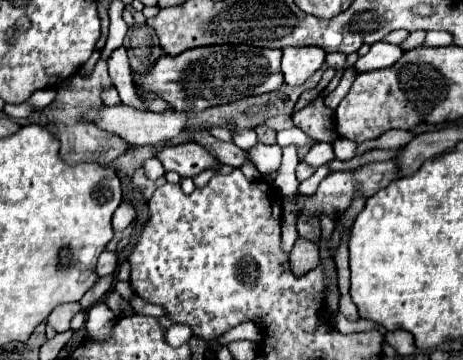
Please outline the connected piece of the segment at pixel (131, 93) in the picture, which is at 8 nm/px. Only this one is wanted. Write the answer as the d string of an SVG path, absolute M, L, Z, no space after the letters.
M119 47L111 53L111 57L107 59L107 67L109 67L111 81L113 81L115 89L119 91L121 103L145 111L145 107L141 105L141 101L135 95L133 77L131 77L131 69L129 69L129 61L127 61L127 51L123 47Z

